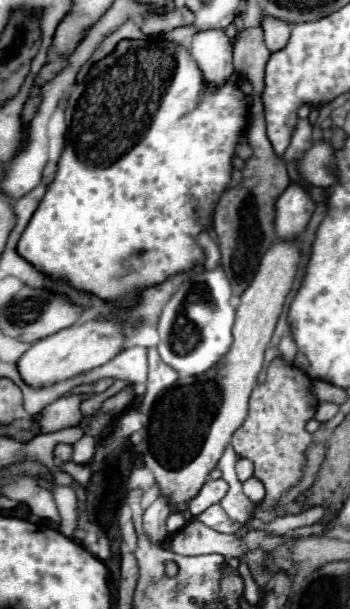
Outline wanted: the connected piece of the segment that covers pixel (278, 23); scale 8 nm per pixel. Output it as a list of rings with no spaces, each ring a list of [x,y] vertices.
[[[266,18],[264,24],[264,40],[270,52],[278,52],[278,48],[286,46],[286,40],[290,38],[290,26],[278,18]]]

